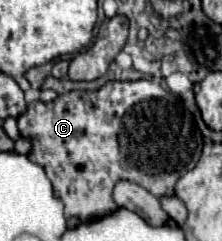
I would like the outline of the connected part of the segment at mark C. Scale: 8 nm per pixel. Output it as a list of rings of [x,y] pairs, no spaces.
[[[106,82],[96,92],[68,92],[54,102],[32,102],[26,112],[18,116],[20,136],[32,140],[28,158],[42,166],[52,182],[54,196],[66,206],[66,218],[90,220],[92,216],[110,214],[116,204],[112,202],[112,188],[118,180],[130,180],[146,188],[156,198],[172,196],[176,180],[192,170],[202,152],[202,134],[194,124],[192,114],[184,108],[182,100],[158,82]]]

